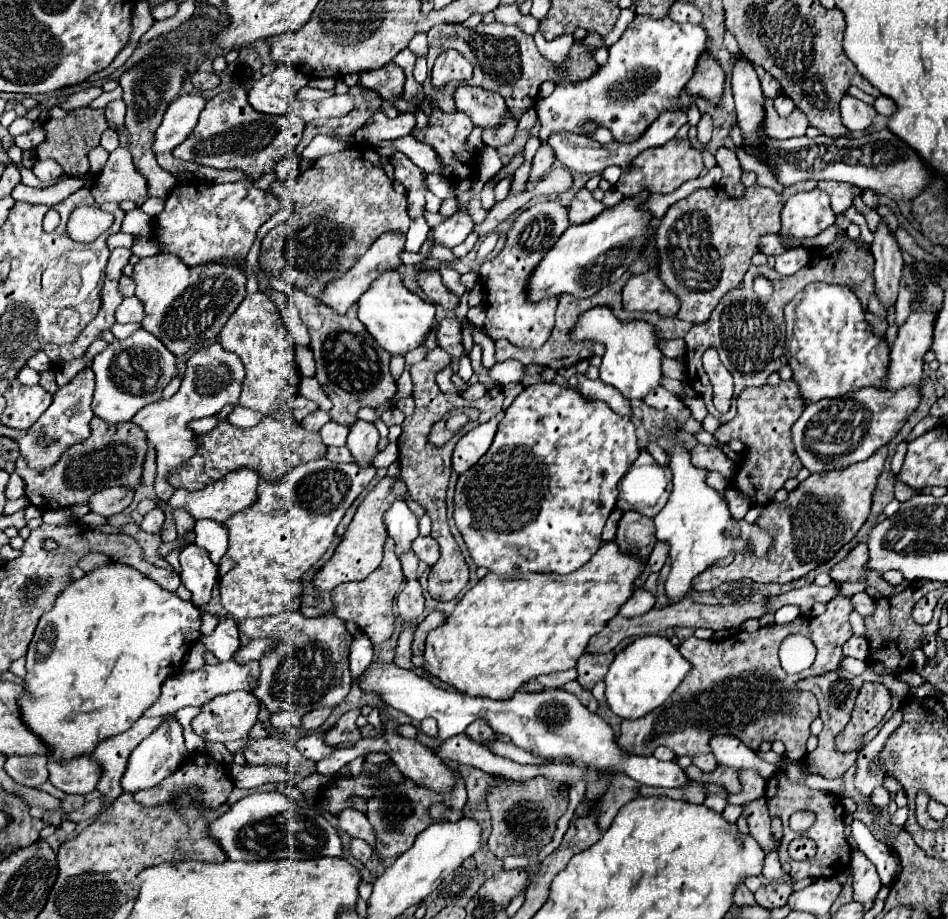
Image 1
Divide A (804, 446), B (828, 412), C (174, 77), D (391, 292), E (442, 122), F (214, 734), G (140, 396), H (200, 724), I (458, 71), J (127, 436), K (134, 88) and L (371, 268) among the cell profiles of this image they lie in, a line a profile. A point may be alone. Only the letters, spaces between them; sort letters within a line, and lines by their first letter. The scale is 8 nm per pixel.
A B
C K
D
E
F H
G
I
J
L

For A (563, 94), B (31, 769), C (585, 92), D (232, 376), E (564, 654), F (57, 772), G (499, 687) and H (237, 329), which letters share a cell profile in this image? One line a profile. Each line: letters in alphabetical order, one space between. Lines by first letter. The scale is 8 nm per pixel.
A C
B
D
E G
F
H

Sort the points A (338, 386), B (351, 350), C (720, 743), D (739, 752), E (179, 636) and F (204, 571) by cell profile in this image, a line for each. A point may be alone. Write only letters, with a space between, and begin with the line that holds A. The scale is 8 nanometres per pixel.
A B
C D
E
F

